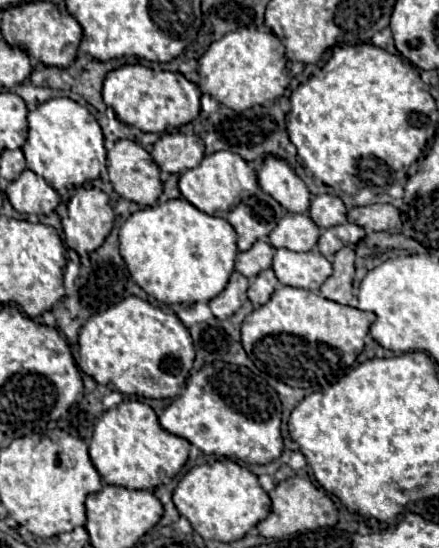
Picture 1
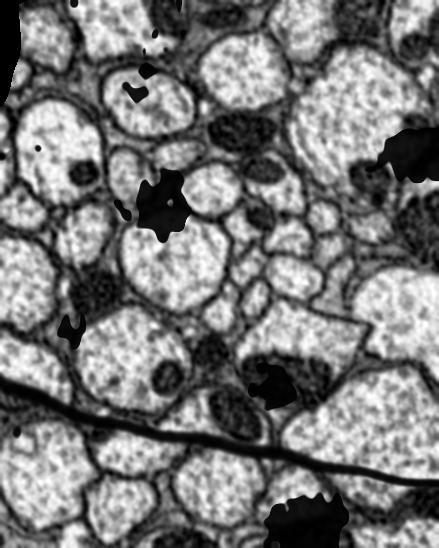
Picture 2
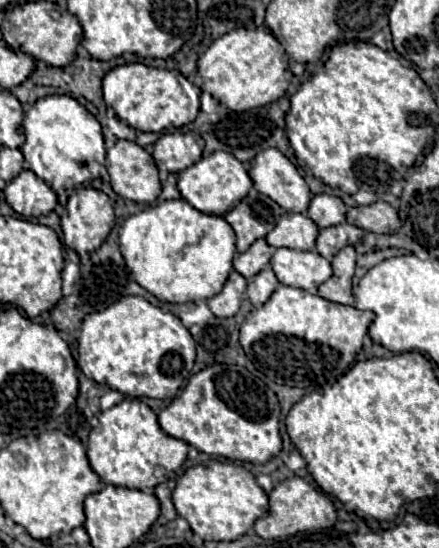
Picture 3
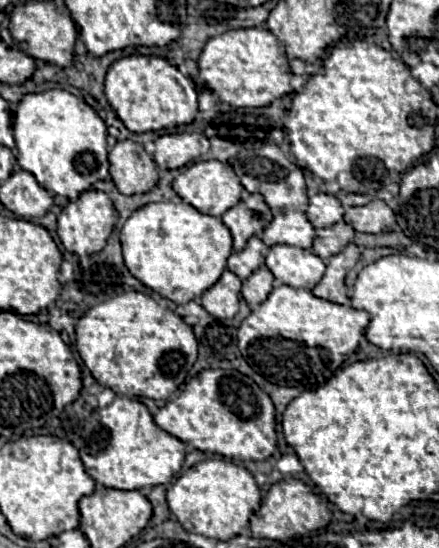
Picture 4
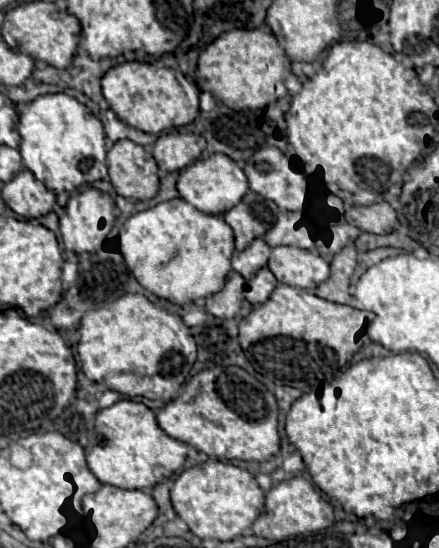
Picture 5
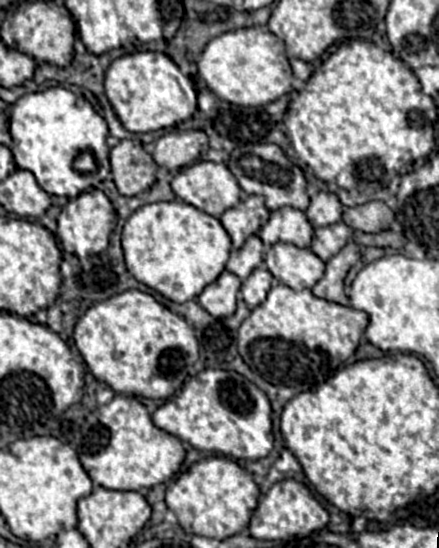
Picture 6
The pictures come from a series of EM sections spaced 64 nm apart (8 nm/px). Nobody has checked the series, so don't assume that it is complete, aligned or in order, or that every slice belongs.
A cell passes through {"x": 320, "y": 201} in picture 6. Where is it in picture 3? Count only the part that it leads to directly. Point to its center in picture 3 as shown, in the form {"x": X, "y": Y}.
{"x": 325, "y": 210}

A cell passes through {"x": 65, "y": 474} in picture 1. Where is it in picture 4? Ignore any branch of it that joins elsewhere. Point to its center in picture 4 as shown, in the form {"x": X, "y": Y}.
{"x": 40, "y": 495}

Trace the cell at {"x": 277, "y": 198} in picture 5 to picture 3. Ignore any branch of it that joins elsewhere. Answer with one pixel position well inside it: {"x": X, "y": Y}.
{"x": 272, "y": 174}

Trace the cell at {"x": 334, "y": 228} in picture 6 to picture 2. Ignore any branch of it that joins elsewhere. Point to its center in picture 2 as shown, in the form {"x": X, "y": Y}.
{"x": 327, "y": 251}

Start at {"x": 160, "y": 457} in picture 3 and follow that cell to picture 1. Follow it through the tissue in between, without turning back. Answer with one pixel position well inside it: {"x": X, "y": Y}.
{"x": 128, "y": 446}

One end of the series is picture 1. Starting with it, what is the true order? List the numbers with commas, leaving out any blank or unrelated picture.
1, 3, 5, 2, 4, 6

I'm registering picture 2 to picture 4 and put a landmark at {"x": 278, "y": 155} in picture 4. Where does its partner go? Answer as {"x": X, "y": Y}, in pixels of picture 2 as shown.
{"x": 277, "y": 158}

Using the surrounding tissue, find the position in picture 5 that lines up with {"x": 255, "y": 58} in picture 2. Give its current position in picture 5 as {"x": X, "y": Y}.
{"x": 256, "y": 55}

